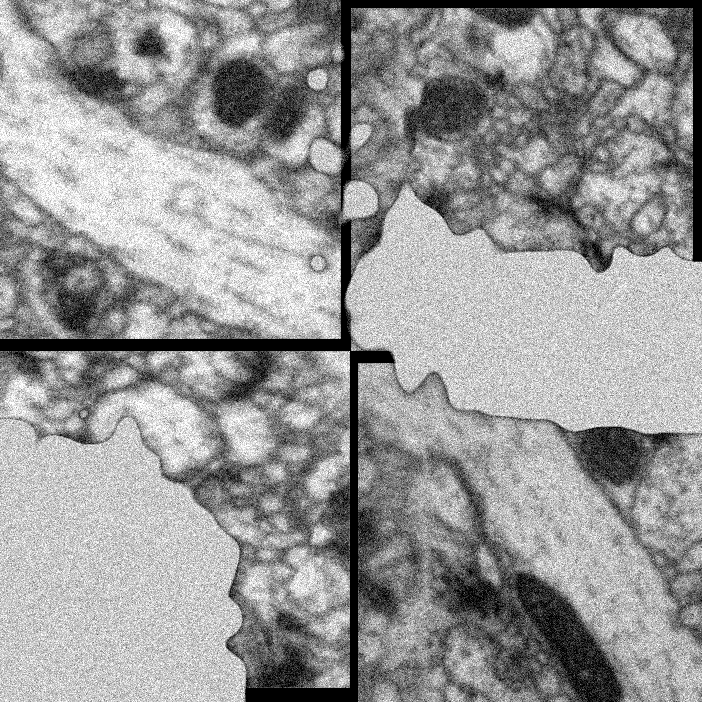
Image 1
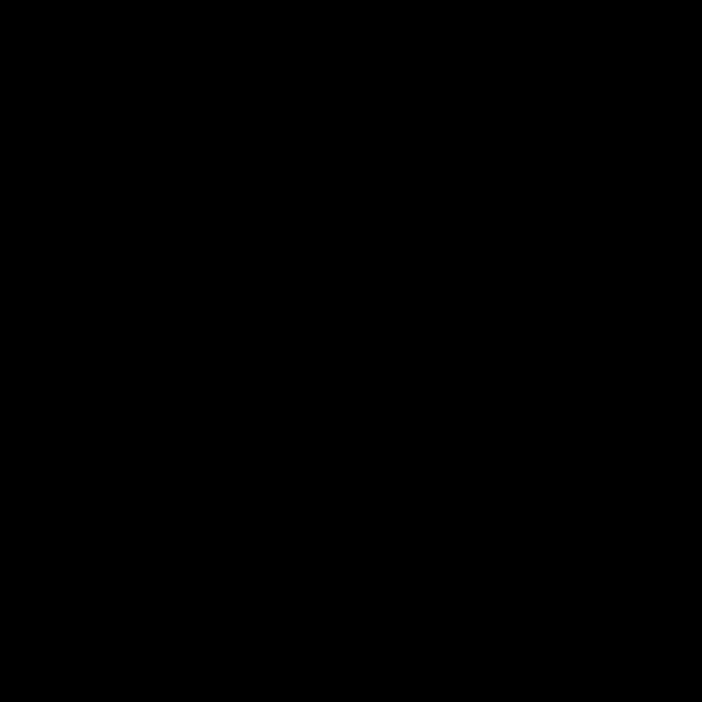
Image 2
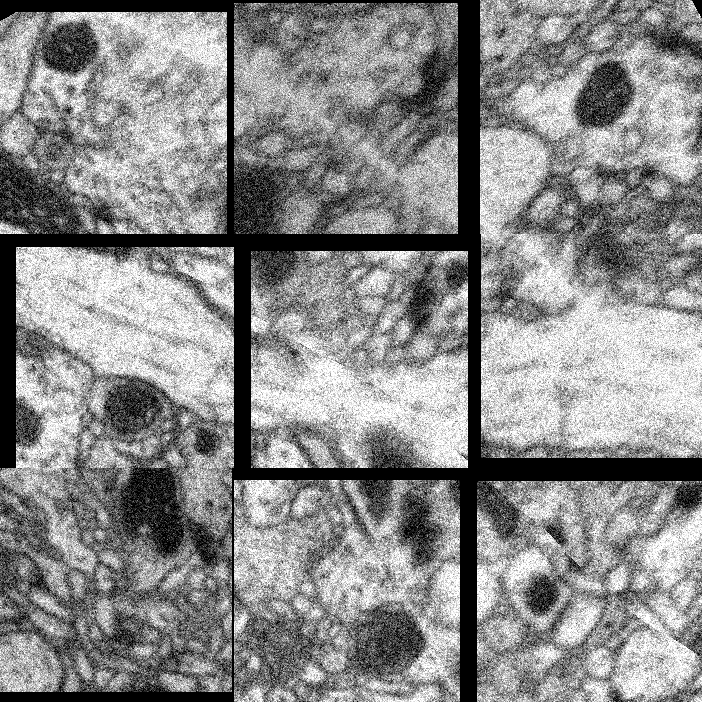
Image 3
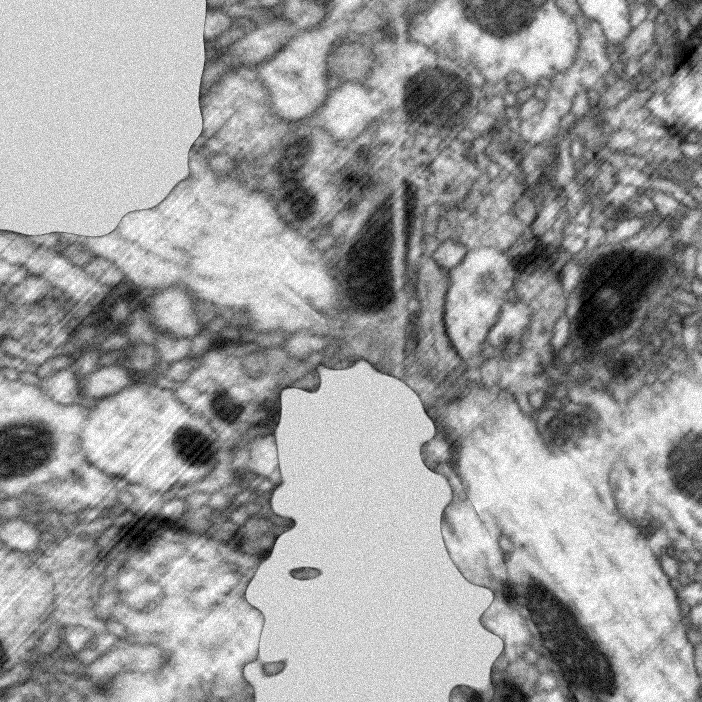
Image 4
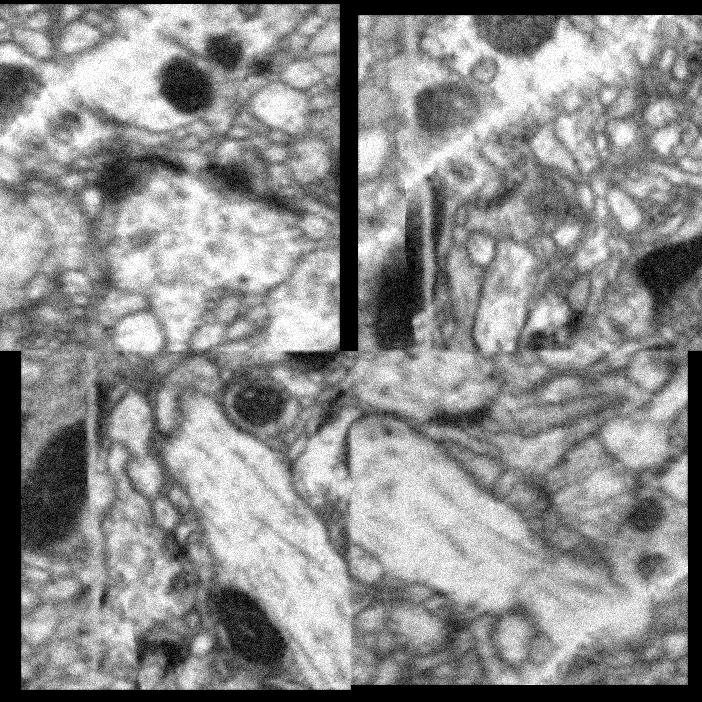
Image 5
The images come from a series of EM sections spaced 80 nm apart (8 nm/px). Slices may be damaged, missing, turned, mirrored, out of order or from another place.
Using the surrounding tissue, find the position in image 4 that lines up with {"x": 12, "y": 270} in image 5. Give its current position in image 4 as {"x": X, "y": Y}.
{"x": 17, "y": 627}

